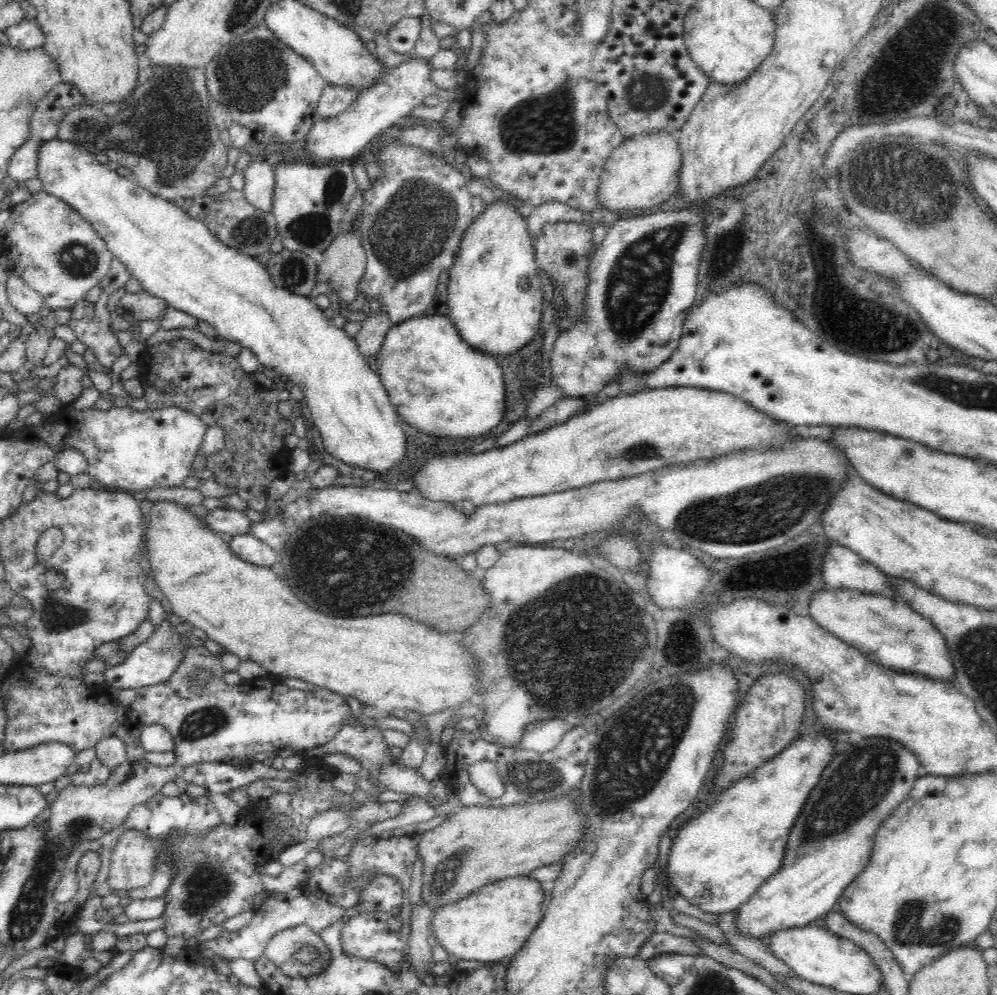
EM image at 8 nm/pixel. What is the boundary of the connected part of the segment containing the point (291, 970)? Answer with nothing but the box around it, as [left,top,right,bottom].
[263,924,330,978]

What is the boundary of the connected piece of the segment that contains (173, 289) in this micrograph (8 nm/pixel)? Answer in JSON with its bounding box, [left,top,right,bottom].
[36,137,405,472]

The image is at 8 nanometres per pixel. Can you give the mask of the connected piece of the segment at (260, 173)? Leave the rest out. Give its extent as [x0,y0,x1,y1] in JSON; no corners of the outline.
[243,158,275,211]

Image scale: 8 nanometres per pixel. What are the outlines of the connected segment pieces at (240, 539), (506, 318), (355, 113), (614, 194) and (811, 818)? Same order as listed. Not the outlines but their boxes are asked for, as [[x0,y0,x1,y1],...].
[[228,533,278,569],[446,199,542,355],[307,52,438,160],[598,131,682,212],[736,736,922,939]]

